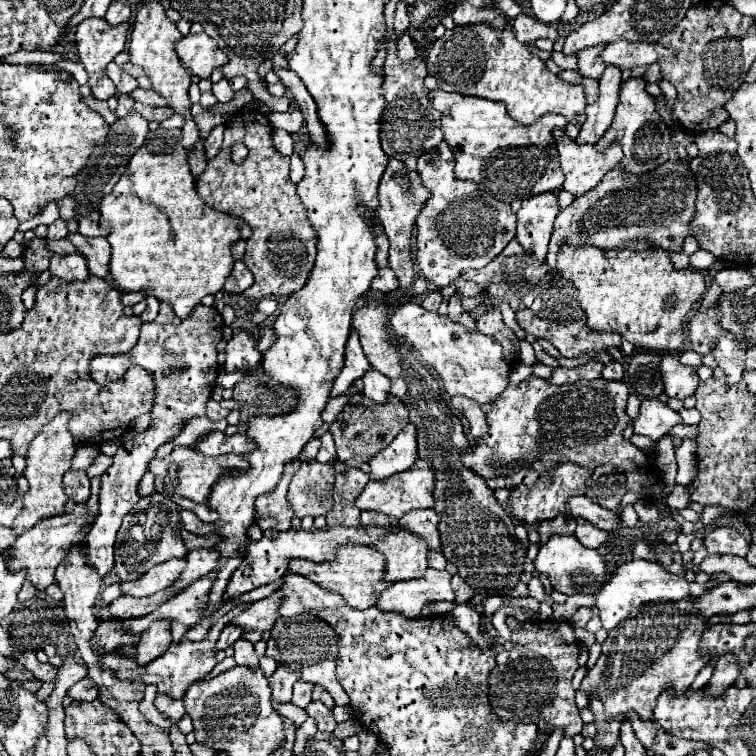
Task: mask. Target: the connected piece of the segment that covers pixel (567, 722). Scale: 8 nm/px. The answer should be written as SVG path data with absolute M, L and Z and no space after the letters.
M515 622L515 624L511 624L511 642L513 642L513 650L509 652L509 662L505 666L497 666L489 676L489 700L491 700L493 712L503 720L513 720L513 722L547 720L553 724L553 730L563 728L567 736L581 734L583 720L579 716L579 708L575 706L575 692L571 688L571 680L577 670L579 642L573 634L571 624L539 622L539 624L527 628L527 624Z

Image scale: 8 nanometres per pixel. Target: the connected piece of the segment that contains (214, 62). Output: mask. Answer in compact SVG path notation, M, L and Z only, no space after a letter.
M205 32L181 38L175 50L185 68L189 68L197 78L209 78L215 68L221 68L229 60Z

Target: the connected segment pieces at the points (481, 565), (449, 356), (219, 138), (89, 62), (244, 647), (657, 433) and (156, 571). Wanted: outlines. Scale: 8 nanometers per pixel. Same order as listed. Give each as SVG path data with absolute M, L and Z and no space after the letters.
M379 296L375 300L369 300L363 308L357 310L357 314L353 316L353 328L359 332L361 336L361 346L371 362L371 366L375 370L379 370L381 374L385 374L387 378L391 378L391 394L397 396L407 408L409 408L409 422L413 422L417 426L417 442L419 442L419 458L423 460L431 460L433 468L435 468L435 512L439 514L441 522L439 522L439 532L441 532L441 542L443 542L443 556L451 562L457 564L459 576L473 586L479 594L487 592L487 594L505 594L509 590L515 588L515 584L521 578L523 572L523 562L525 562L525 548L521 546L521 542L515 536L515 520L511 514L507 514L507 510L500 503L507 503L511 490L508 488L500 488L494 491L485 484L485 480L477 474L473 474L471 470L467 470L459 458L463 456L463 452L467 452L469 440L465 438L463 432L463 424L451 414L449 406L441 400L441 392L439 392L439 380L427 370L423 368L423 364L417 360L419 356L415 356L413 348L407 344L401 344L393 332L389 332L391 328L385 326L385 318L387 318L387 306L379 302Z
M407 302L395 308L391 316L391 328L421 354L427 366L439 374L443 380L443 390L449 396L465 396L477 404L487 404L493 402L509 386L509 374L515 362L511 364L497 340L483 336L479 330L467 332L449 316L429 312L415 302Z
M219 124L211 130L211 134L207 136L205 140L205 150L207 150L207 158L213 158L217 156L217 152L221 150L221 144L223 144L223 130L225 130L225 124Z
M89 18L85 22L81 22L75 30L75 46L77 46L77 58L83 64L83 68L89 74L87 86L91 88L91 96L99 98L99 100L109 100L111 96L117 94L115 86L111 80L105 78L103 70L105 66L119 54L125 50L125 42L127 42L127 32L129 32L129 24L119 24L119 26L111 26L105 20L99 18Z
M239 638L233 644L233 648L235 648L235 660L237 660L239 666L249 666L249 668L257 668L259 666L259 658L257 658L255 648L253 648L253 644L249 640Z
M649 398L643 400L641 412L637 420L633 420L633 432L649 436L651 440L657 442L663 434L667 434L679 422L681 422L681 416L675 410L671 410L659 398Z
M175 558L175 560L167 560L163 564L157 564L147 574L143 574L137 582L123 582L121 584L123 594L149 596L149 594L155 594L163 588L169 588L183 572L185 562L187 562L187 558Z

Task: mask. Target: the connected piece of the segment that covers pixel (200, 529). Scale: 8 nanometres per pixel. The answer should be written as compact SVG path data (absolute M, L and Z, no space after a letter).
M180 506L178 507L178 510L185 524L185 528L186 530L189 530L189 532L198 535L205 535L215 530L214 524L202 522L193 512L185 510Z

